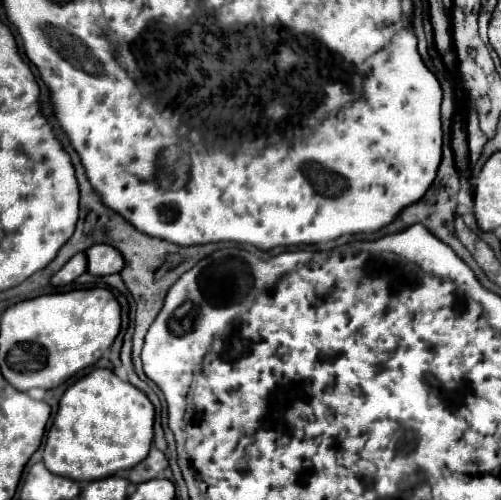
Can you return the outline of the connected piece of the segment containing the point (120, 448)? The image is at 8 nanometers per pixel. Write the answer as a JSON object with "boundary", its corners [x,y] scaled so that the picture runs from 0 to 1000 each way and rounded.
{"boundary":[[[190,736],[130,780],[106,852],[94,864],[86,928],[98,944],[154,964],[214,956],[238,940],[265,936],[297,904],[305,836],[305,808],[277,776],[238,760],[226,740]]]}

